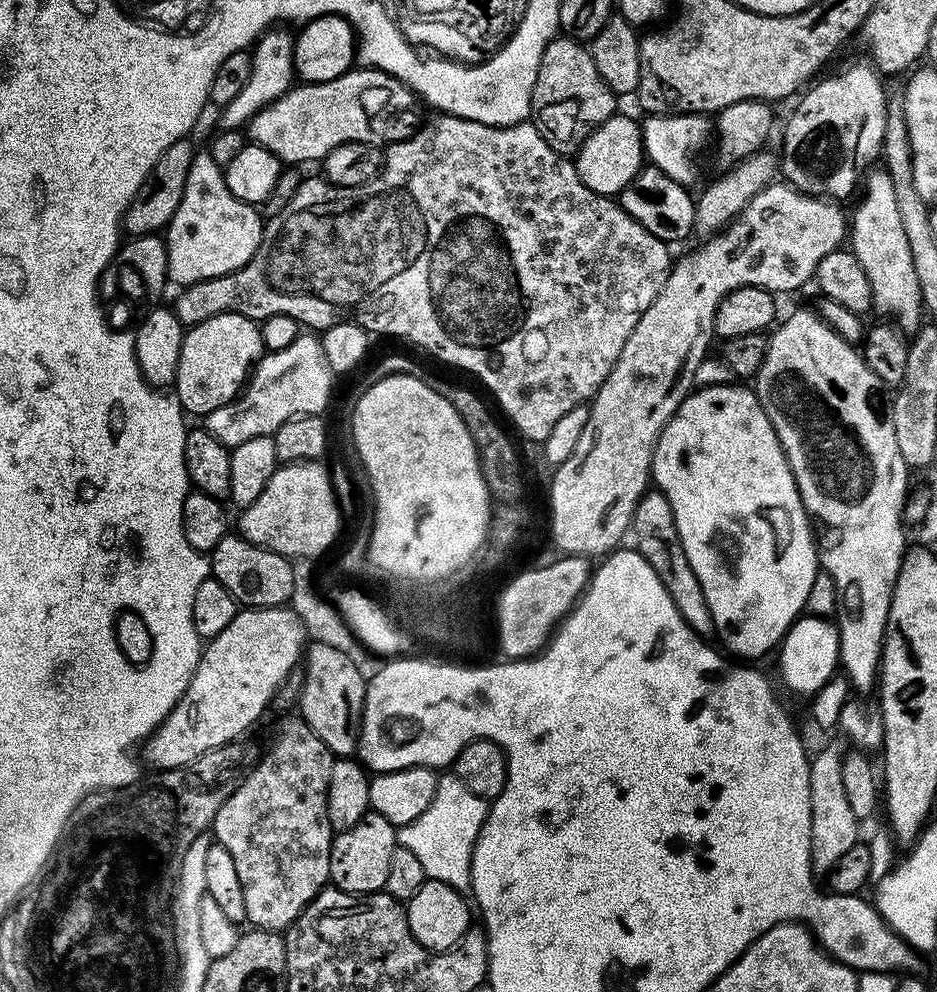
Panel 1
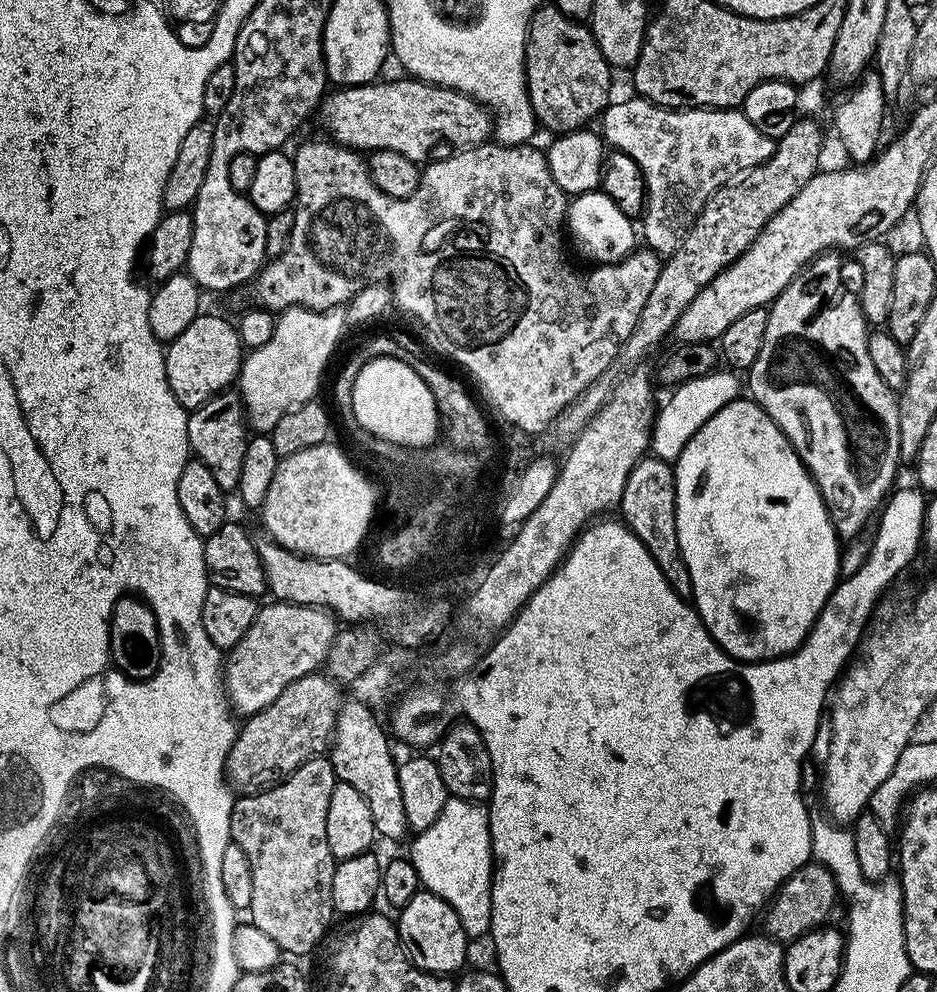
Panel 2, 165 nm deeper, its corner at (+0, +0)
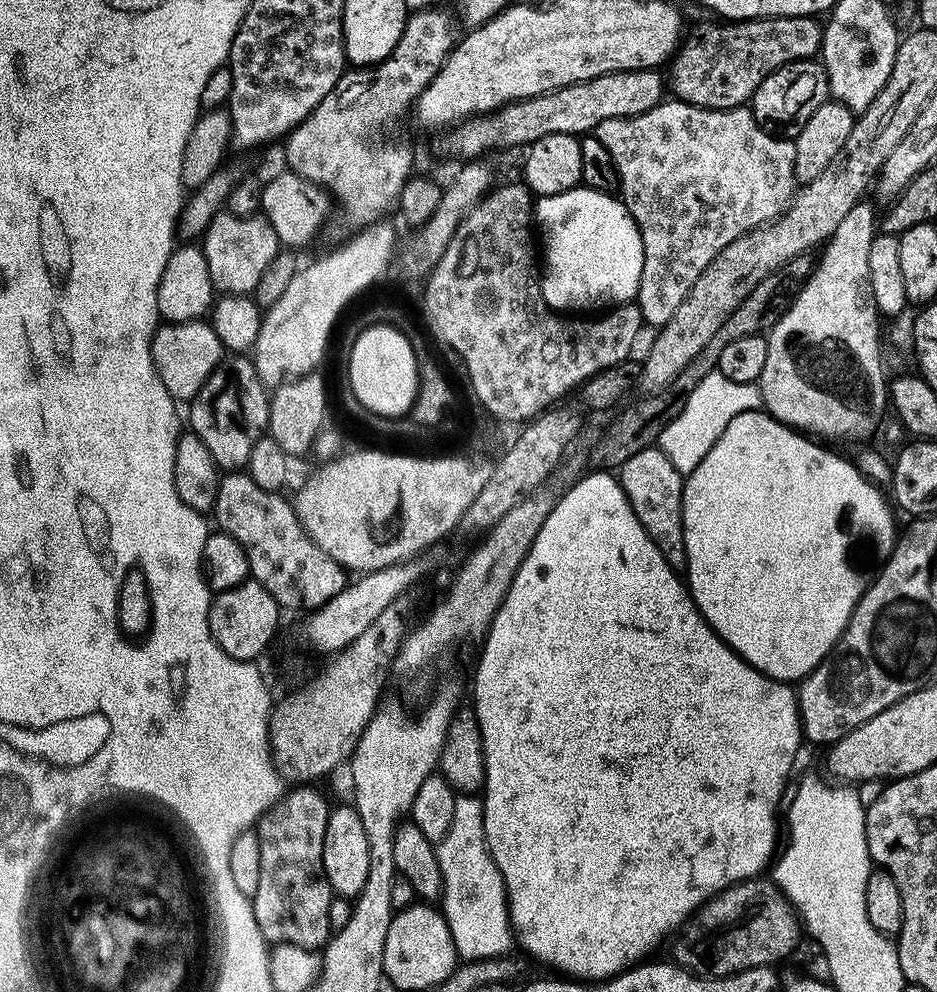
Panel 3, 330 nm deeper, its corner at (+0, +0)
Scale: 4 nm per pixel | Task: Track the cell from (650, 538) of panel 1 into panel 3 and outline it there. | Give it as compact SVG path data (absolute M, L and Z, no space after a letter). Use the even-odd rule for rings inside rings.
M653 446L638 450L634 458L626 458L626 462L618 470L618 479L638 522L642 522L642 530L646 530L654 546L658 546L662 558L666 558L671 568L683 569L688 563L684 537L685 477L674 470L674 462L666 458L659 446Z

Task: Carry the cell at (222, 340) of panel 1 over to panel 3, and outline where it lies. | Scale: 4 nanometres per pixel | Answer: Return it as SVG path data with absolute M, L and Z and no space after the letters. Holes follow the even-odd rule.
M203 319L181 324L161 323L152 336L152 364L156 367L162 386L177 402L191 402L202 390L210 374L220 364L225 348L218 342L211 323Z

